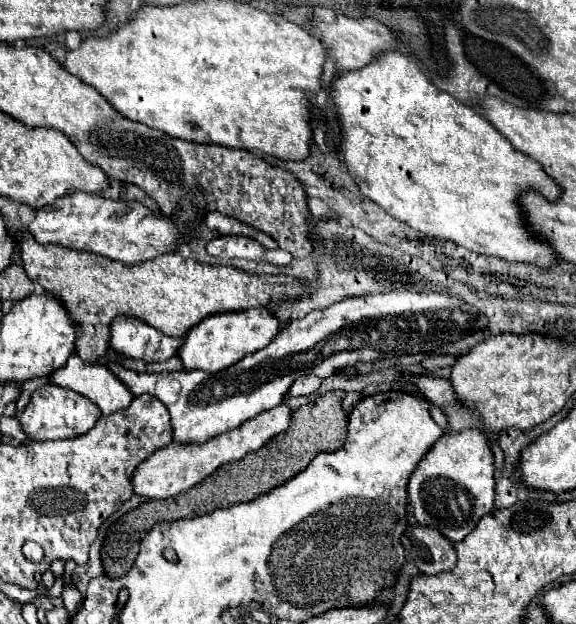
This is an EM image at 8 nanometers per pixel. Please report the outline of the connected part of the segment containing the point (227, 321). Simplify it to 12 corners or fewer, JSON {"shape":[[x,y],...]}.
{"shape":[[268,308],[216,314],[190,328],[184,370],[216,374],[268,346]]}

